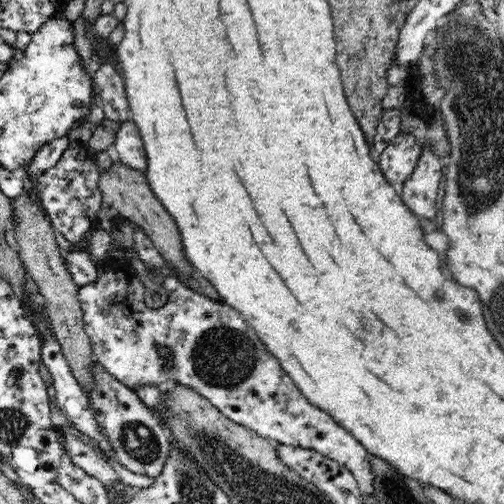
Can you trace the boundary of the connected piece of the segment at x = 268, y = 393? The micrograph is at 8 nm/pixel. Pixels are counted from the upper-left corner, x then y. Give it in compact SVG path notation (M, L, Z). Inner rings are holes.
M112 258L107 259L100 264L98 278L90 284L79 286L78 298L81 301L81 309L83 310L83 321L86 334L89 337L89 342L92 343L93 355L96 362L102 364L104 370L108 371L110 375L116 377L120 383L124 384L127 388L138 387L139 384L146 384L146 386L165 387L166 385L175 383L192 388L196 393L202 395L205 399L208 399L211 404L219 411L222 412L224 417L227 417L230 421L236 422L238 425L244 426L249 430L254 430L259 435L270 440L277 440L279 444L300 446L302 448L314 450L336 462L340 465L346 466L346 469L354 473L354 477L358 482L358 489L363 496L374 496L374 475L370 470L369 452L362 446L360 441L356 440L348 431L342 429L331 417L330 414L319 410L316 406L310 405L310 401L300 393L300 390L294 385L292 378L282 369L279 365L279 360L276 359L261 342L260 338L255 334L254 329L250 328L250 324L243 317L243 314L227 305L220 299L212 299L206 297L193 289L187 287L184 283L180 282L176 277L162 277L160 279L162 288L166 290L168 294L168 301L160 308L149 308L144 303L144 292L146 292L146 286L139 281L136 271L129 264L129 260L126 258ZM157 349L168 349L174 358L172 358L172 366L167 366L165 358L161 358L161 352Z

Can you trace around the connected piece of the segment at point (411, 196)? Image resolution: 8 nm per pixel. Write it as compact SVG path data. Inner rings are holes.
M424 145L414 172L400 187L401 199L418 218L435 220L444 163L430 145Z

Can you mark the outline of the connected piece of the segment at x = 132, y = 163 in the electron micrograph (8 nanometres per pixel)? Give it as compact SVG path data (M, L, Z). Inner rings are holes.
M134 121L119 126L112 149L114 158L124 165L145 174L147 167L146 149Z

